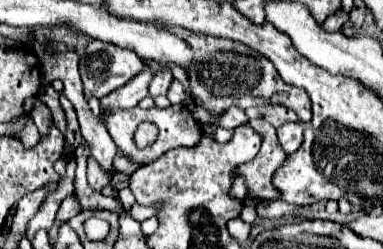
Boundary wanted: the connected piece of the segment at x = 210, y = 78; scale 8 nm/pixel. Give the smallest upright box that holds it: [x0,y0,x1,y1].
[180,33,312,123]

